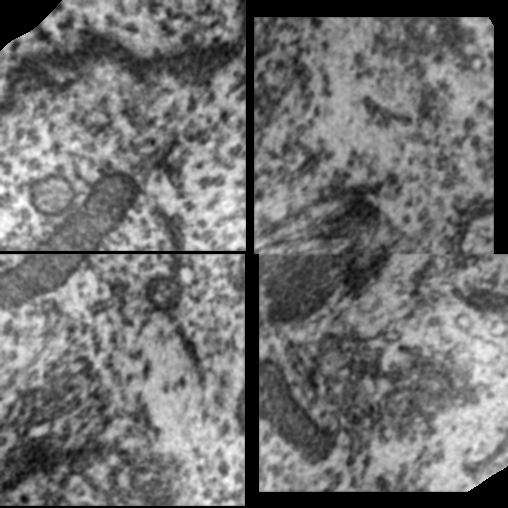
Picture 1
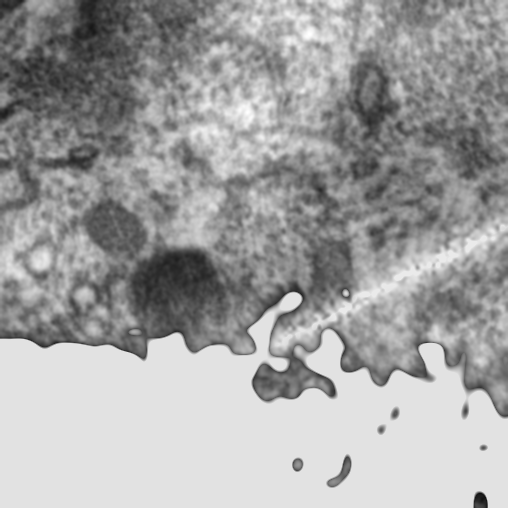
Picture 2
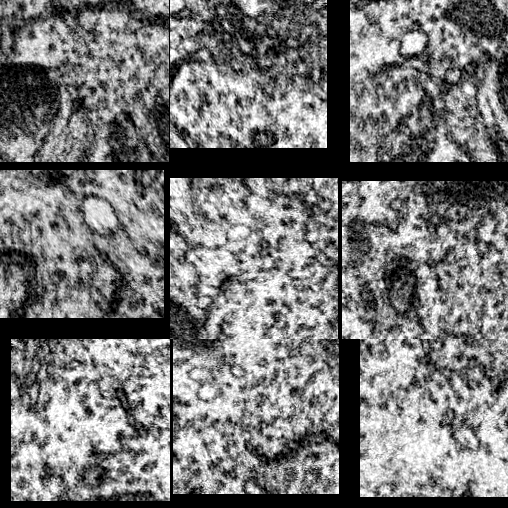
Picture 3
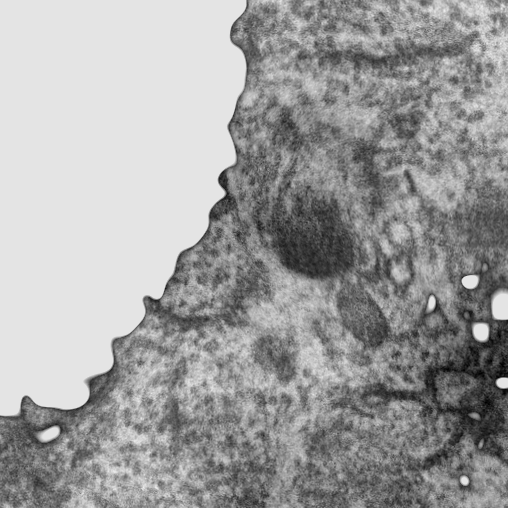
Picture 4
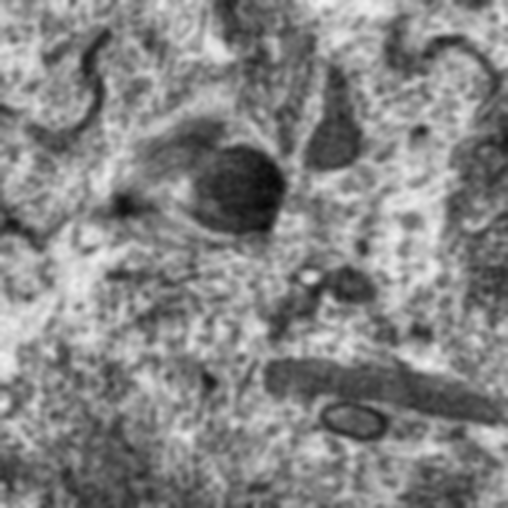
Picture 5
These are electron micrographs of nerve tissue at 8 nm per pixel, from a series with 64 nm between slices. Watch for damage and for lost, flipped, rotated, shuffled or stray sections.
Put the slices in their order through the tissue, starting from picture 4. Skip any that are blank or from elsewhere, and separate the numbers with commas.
4, 2, 3, 5, 1

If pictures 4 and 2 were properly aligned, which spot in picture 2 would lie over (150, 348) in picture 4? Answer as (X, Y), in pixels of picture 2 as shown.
(318, 131)

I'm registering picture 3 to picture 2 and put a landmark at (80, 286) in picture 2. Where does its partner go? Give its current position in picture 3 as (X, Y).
(451, 67)

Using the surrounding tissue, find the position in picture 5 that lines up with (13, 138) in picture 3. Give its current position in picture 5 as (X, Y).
(192, 179)

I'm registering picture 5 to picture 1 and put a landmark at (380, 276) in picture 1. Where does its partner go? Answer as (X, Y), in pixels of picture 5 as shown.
(190, 130)

